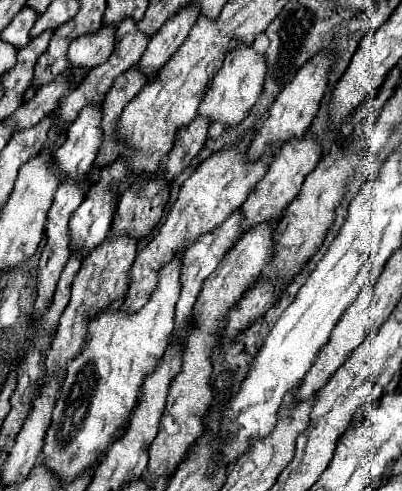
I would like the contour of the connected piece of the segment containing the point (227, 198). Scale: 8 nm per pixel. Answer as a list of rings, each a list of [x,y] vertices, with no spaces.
[[[253,133],[247,139],[243,139],[239,145],[229,147],[229,149],[217,153],[217,155],[207,157],[195,169],[195,173],[183,183],[181,191],[179,191],[179,197],[171,205],[159,233],[135,257],[135,263],[131,267],[131,273],[129,273],[129,289],[127,289],[125,301],[121,305],[123,311],[137,313],[149,301],[151,293],[155,291],[155,287],[159,283],[161,267],[171,263],[181,253],[185,253],[187,247],[193,245],[201,235],[215,231],[221,223],[225,223],[229,219],[229,215],[233,211],[237,211],[243,205],[243,201],[253,191],[253,187],[259,183],[259,179],[265,175],[271,159],[273,159],[271,155],[265,155],[257,163],[249,163],[247,157],[245,157],[245,149],[247,149],[251,137],[253,137]]]

